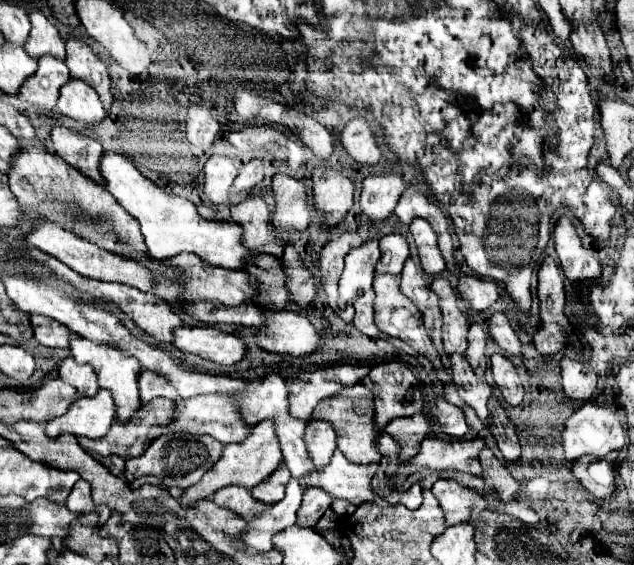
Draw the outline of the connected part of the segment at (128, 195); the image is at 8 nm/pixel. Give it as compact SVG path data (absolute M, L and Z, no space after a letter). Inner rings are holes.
M107 152L101 158L101 176L107 182L105 190L111 192L117 198L117 202L131 216L135 216L139 220L141 232L145 236L145 244L147 244L149 254L153 258L165 260L165 258L173 258L181 252L193 252L213 266L239 270L249 260L249 256L257 254L257 252L243 246L241 224L205 220L203 216L199 216L193 202L189 202L181 196L167 194L153 180L145 178L129 158L125 158L121 154Z

